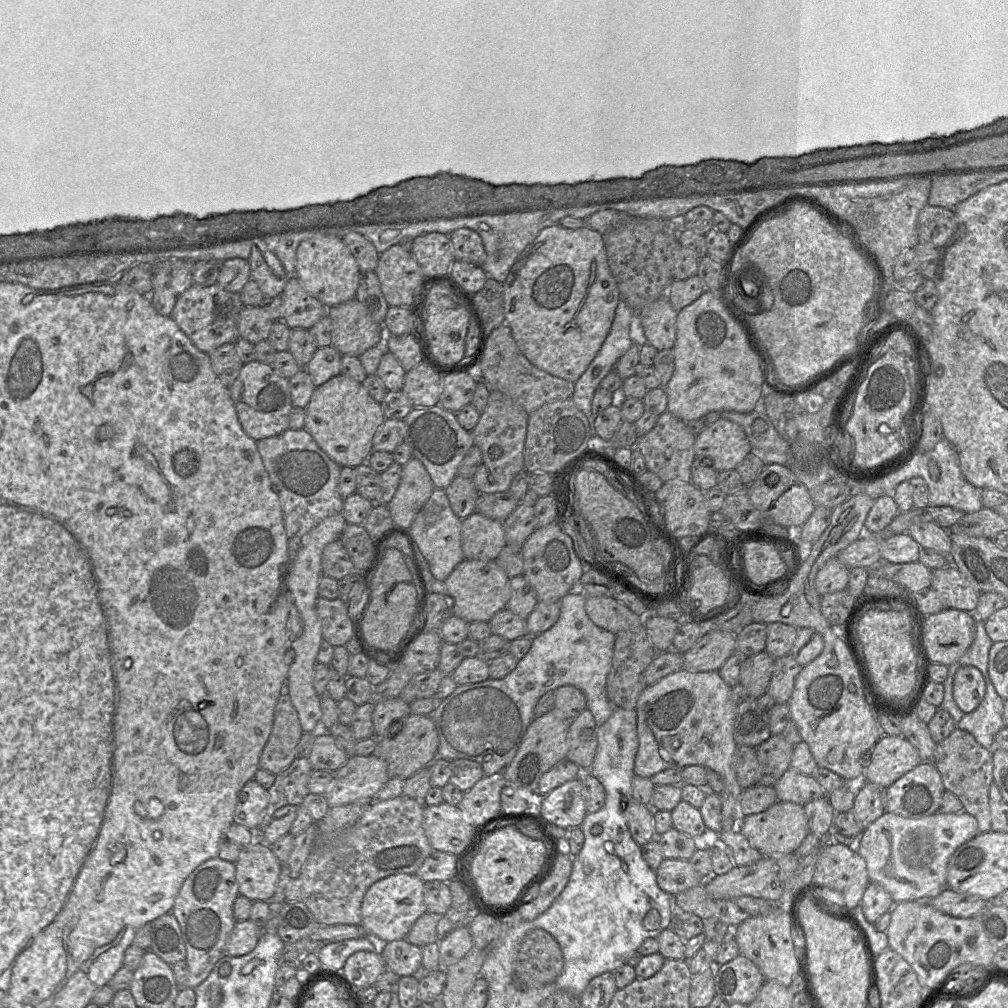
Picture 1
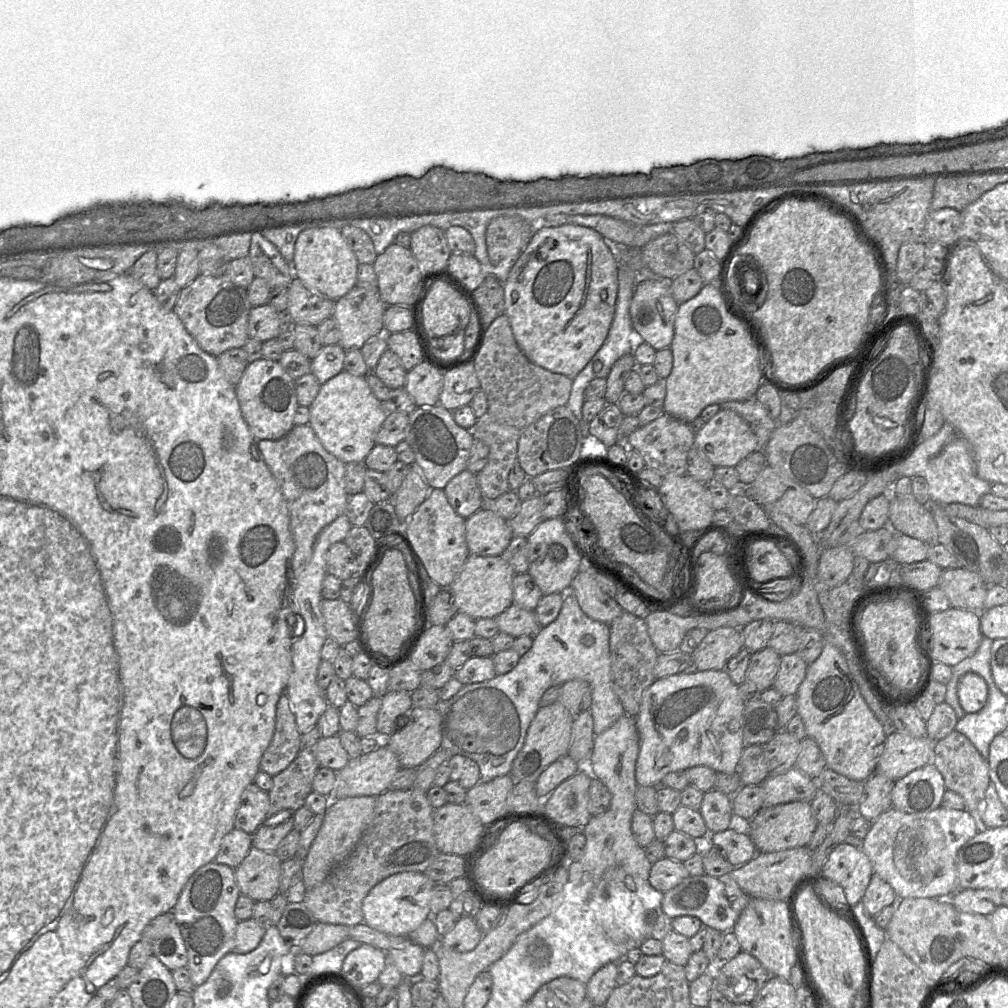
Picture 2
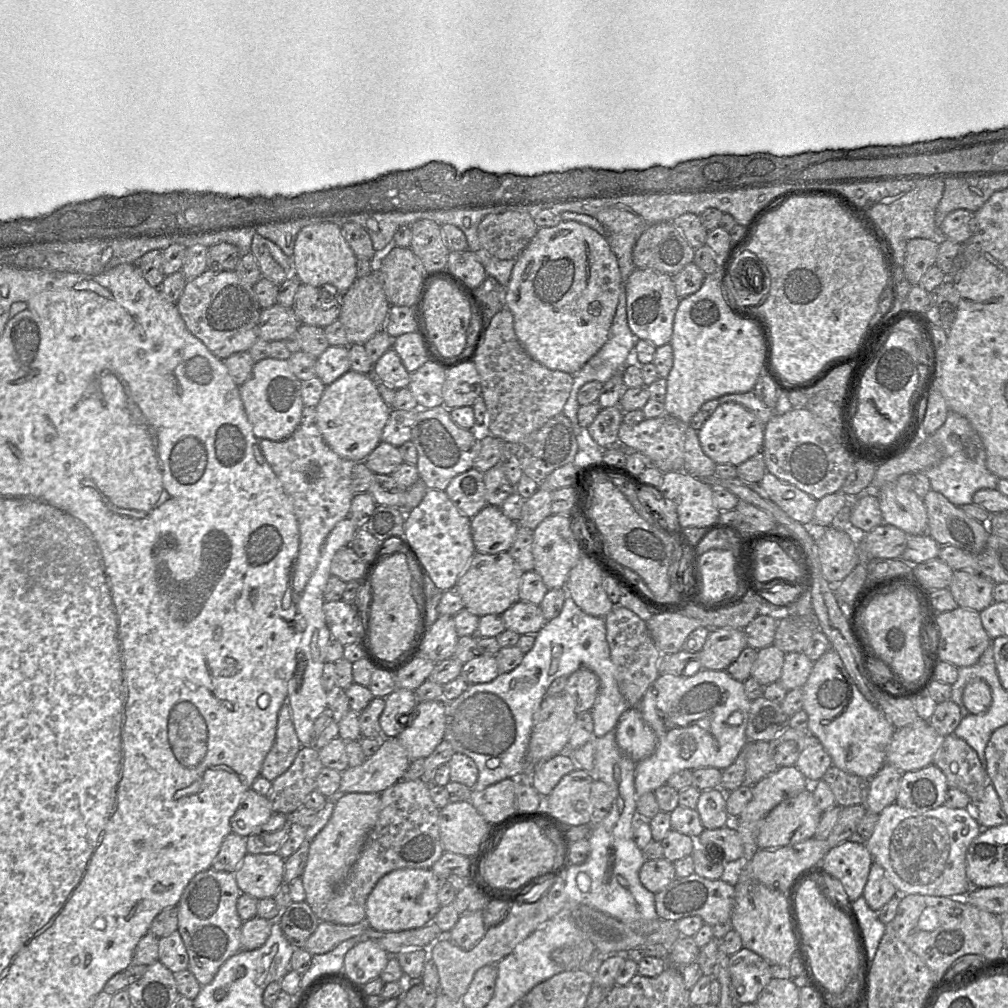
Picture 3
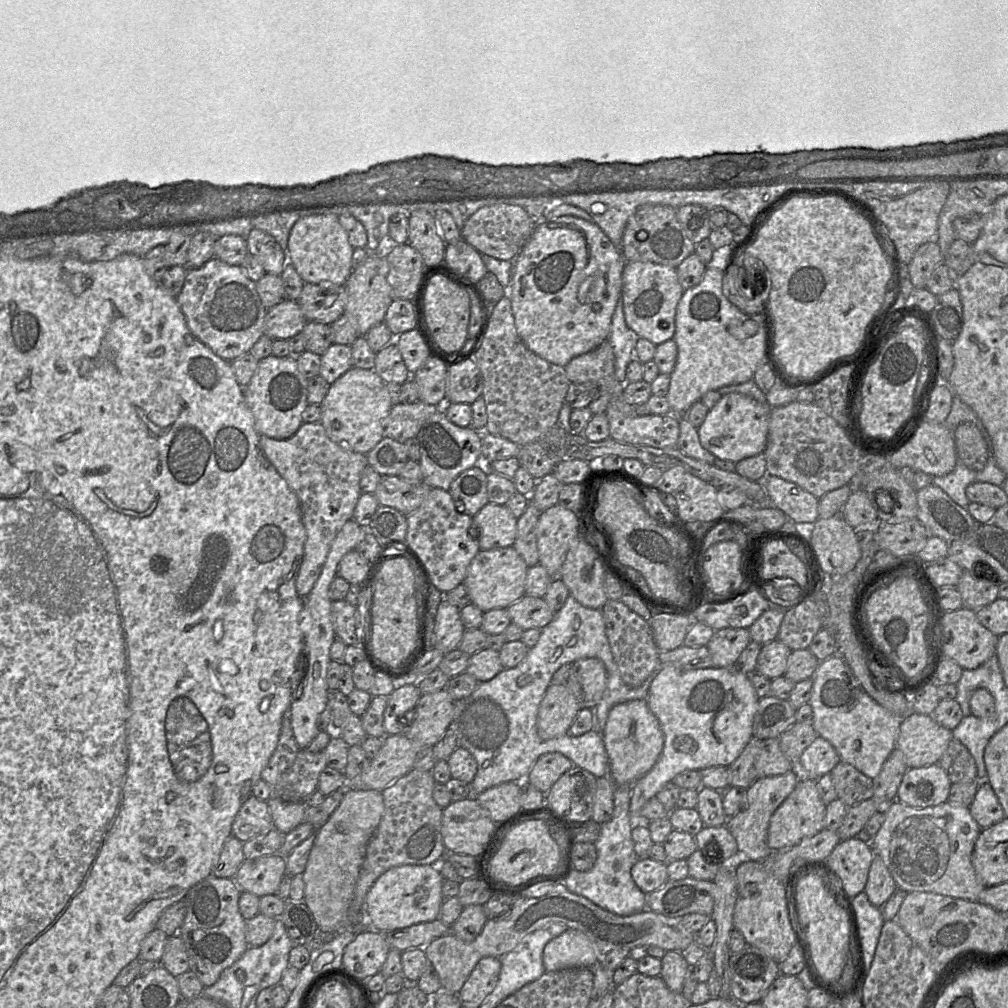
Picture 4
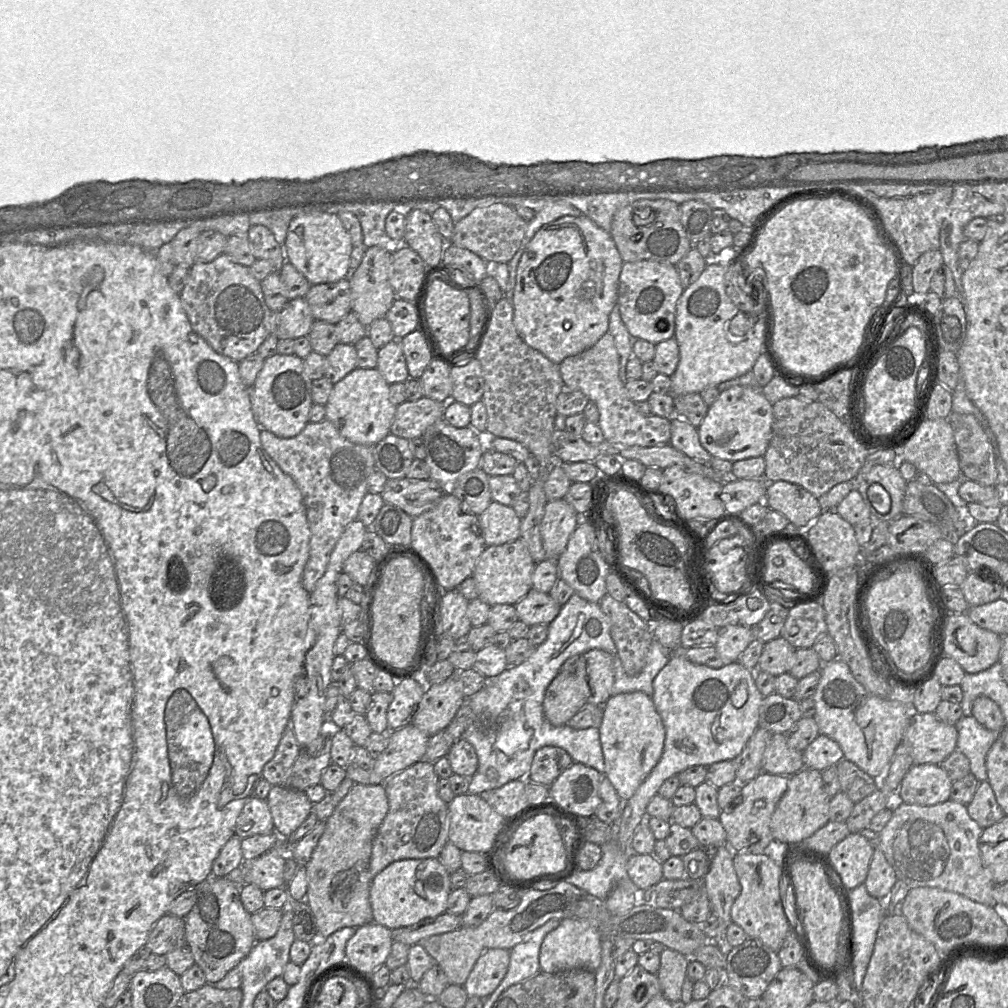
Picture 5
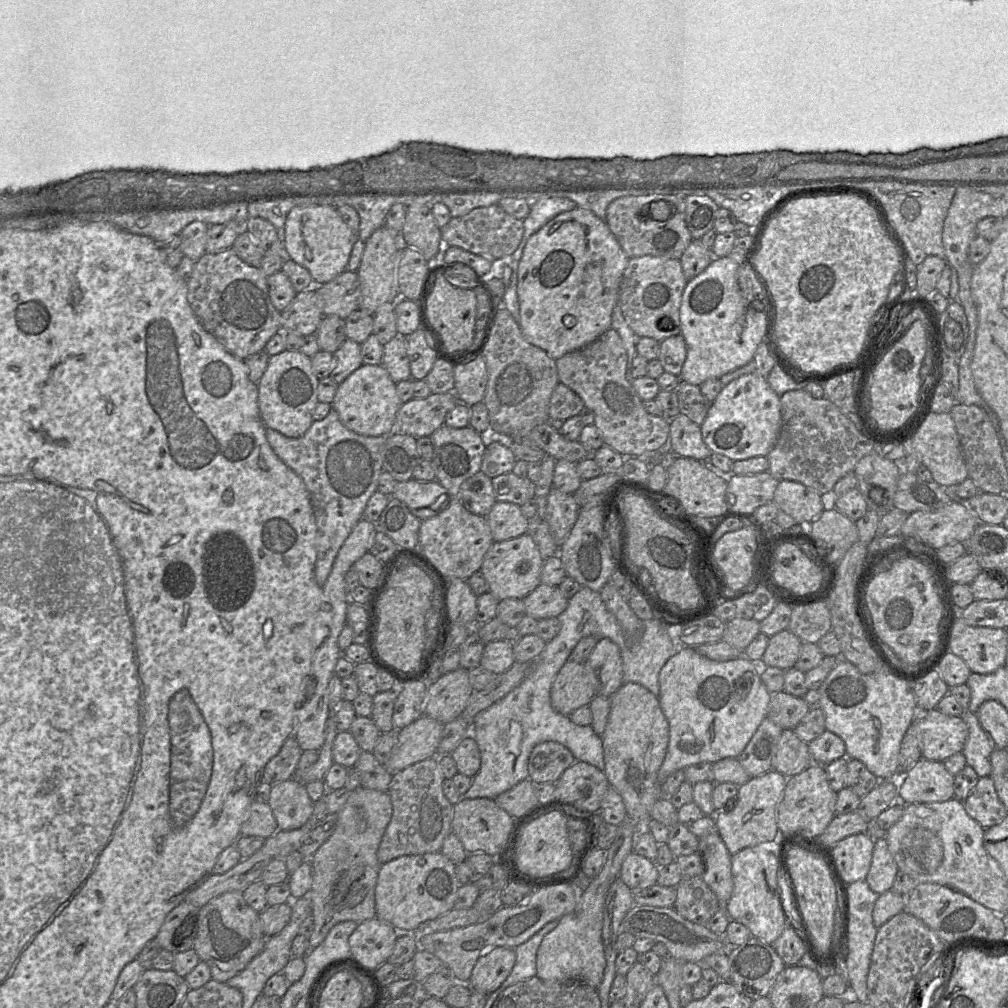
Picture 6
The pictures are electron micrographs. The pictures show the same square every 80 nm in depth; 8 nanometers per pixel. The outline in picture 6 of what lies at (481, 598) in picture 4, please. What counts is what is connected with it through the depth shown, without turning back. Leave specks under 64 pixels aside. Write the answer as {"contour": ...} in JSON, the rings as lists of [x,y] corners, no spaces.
{"contour":[[[526,532],[516,538],[494,541],[484,555],[479,571],[488,583],[488,592],[499,601],[506,598],[523,599],[541,583],[543,563],[532,537]]]}

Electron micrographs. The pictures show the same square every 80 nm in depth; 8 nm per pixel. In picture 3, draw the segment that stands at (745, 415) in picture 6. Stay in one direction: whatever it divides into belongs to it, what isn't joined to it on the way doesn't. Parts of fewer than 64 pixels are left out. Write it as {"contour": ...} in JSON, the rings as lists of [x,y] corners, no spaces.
{"contour":[[[735,402],[720,404],[697,431],[703,452],[716,464],[737,466],[762,450],[765,424],[746,407]]]}

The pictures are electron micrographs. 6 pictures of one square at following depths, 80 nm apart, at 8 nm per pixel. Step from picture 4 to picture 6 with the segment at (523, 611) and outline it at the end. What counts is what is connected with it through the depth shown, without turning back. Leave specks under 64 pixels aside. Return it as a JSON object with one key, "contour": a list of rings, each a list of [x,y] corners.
{"contour":[[[540,583],[523,598],[525,614],[537,620],[557,617],[566,609],[568,600],[558,586]]]}

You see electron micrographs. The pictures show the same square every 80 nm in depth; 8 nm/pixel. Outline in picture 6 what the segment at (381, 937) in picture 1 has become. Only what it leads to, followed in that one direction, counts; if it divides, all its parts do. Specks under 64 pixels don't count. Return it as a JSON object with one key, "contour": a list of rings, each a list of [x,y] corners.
{"contour":[[[440,851],[400,856],[380,866],[375,887],[376,917],[398,931],[414,931],[422,923],[454,909],[460,886],[456,865]]]}

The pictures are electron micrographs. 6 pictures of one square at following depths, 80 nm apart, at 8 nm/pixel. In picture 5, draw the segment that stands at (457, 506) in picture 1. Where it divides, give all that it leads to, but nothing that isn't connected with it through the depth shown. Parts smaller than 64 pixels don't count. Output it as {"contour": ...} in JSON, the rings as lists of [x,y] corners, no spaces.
{"contour":[[[478,467],[458,478],[453,495],[461,505],[462,512],[479,516],[492,502],[489,475]]]}

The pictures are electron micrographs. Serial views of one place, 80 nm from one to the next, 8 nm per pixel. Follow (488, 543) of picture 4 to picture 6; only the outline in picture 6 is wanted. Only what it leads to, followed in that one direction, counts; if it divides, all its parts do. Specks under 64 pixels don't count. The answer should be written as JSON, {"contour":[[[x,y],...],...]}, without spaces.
{"contour":[[[496,501],[486,515],[495,542],[516,538],[527,532],[528,519],[520,505],[507,501]]]}

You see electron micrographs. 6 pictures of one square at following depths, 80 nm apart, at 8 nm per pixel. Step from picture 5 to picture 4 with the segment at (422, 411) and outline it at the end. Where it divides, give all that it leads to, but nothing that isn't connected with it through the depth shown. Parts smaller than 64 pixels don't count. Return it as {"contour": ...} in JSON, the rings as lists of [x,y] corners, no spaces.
{"contour":[[[423,401],[394,405],[385,421],[384,437],[402,443],[415,438],[423,422],[437,408],[442,407],[434,407]]]}

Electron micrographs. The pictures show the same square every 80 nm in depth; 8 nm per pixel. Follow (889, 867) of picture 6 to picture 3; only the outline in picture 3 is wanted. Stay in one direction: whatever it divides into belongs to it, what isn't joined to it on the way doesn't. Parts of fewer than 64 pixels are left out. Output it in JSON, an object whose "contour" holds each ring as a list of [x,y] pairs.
{"contour":[[[873,861],[863,896],[869,907],[879,911],[892,897],[900,895],[896,887],[887,878],[884,869]]]}

